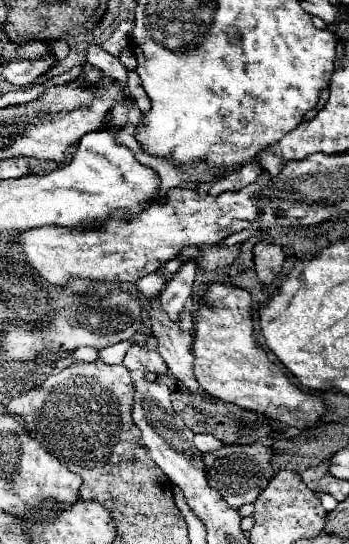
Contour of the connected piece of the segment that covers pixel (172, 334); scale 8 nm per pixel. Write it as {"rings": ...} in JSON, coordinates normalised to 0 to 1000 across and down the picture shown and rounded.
{"rings":[[[433,553],[433,608],[450,619],[450,645],[473,660],[484,686],[513,697],[553,726],[587,726],[576,719],[559,689],[553,689],[553,616],[536,608],[519,608],[513,594],[496,594],[479,586],[473,575],[461,575],[456,553]]]}

